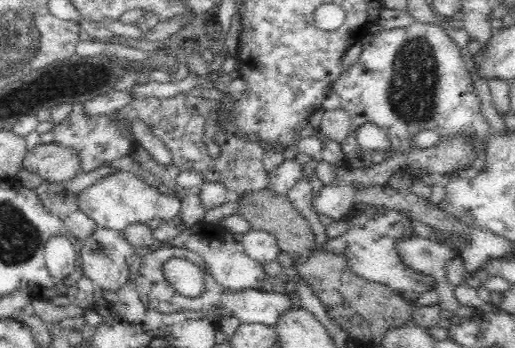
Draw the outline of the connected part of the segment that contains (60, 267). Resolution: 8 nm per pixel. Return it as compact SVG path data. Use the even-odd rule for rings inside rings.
M64 235L50 237L44 245L46 266L53 277L60 281L77 269L77 257L74 245Z

